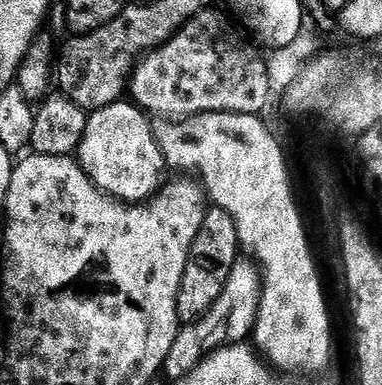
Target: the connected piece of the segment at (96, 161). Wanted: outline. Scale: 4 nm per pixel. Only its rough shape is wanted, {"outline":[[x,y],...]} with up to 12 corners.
{"outline":[[130,101],[87,118],[76,158],[131,205],[168,171],[151,120]]}

